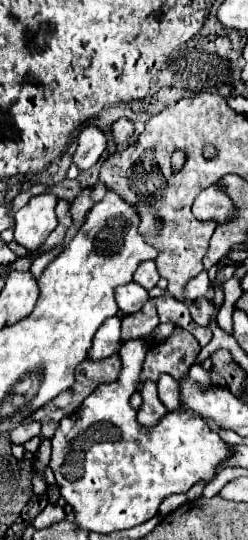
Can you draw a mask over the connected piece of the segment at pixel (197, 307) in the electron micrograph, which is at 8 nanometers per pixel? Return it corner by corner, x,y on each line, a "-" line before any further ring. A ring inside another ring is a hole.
197,298
195,302
189,302
187,306
191,310
191,316
193,316
195,324
199,324
199,326
209,326
213,322
213,316
217,314
213,304
207,302
205,298

